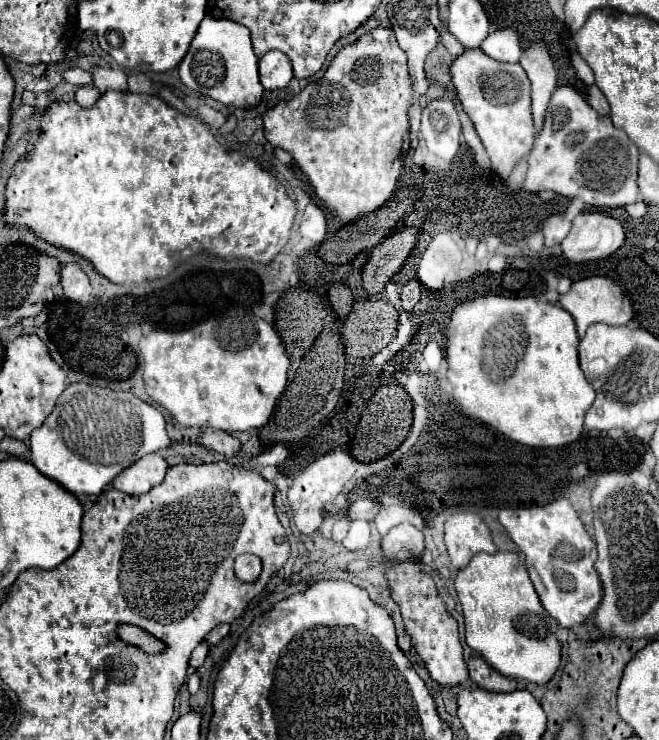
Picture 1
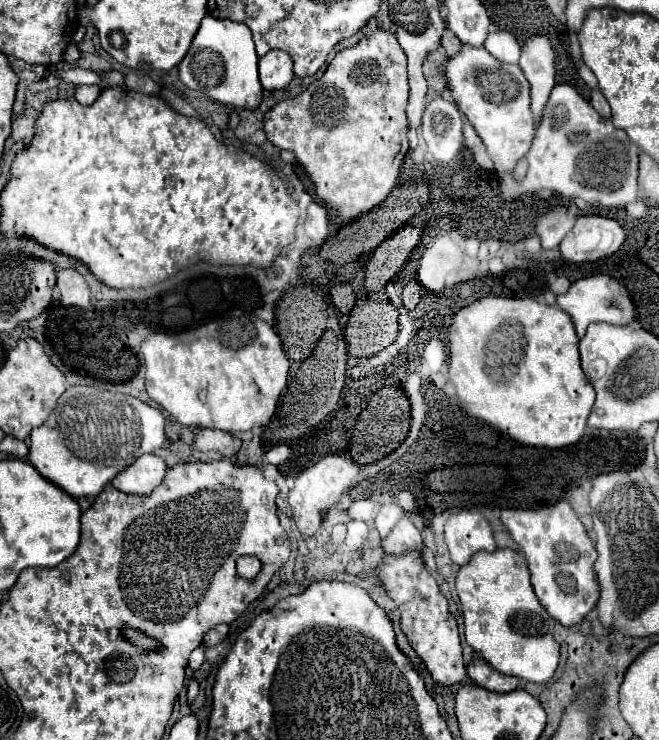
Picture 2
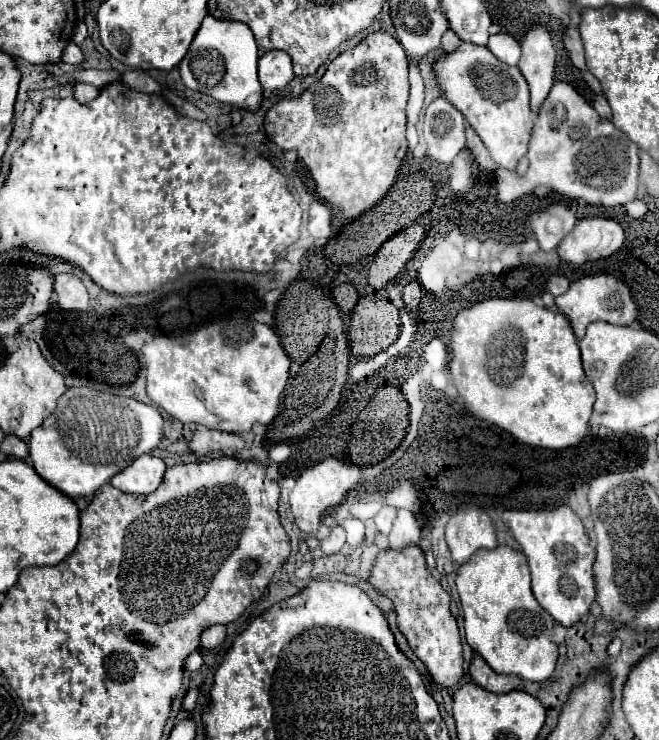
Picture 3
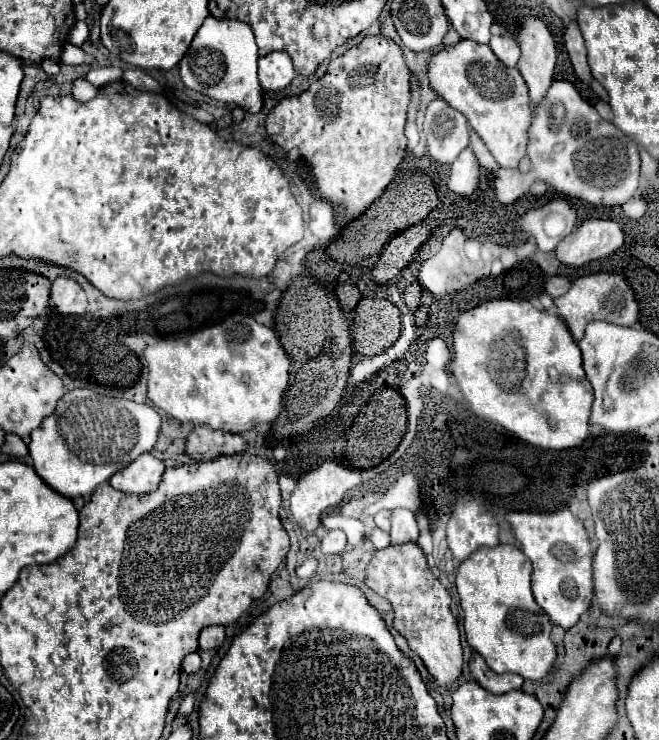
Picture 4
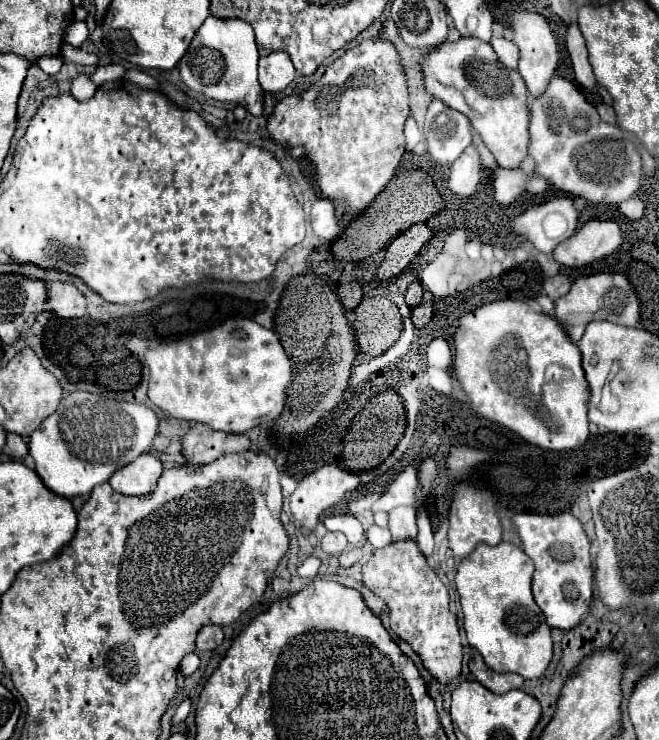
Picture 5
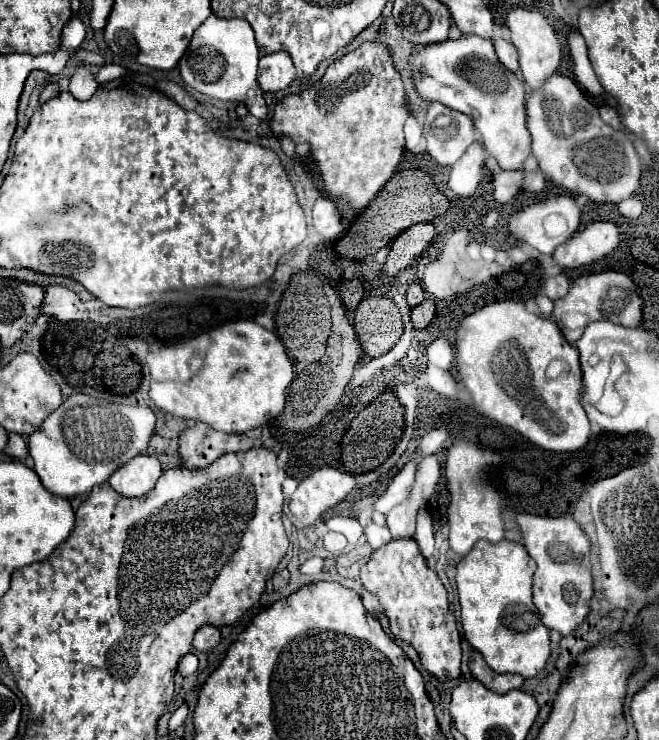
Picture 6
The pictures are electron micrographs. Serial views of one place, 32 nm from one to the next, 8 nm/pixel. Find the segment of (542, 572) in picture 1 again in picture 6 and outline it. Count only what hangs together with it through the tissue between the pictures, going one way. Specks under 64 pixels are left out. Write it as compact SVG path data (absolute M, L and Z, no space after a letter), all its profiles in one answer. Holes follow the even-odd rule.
M518 514L518 526L524 536L524 546L530 556L536 560L538 568L534 574L534 604L540 612L540 618L548 630L558 632L560 636L572 634L588 616L590 600L594 596L592 588L592 564L590 564L590 540L586 538L584 530L576 524L572 516L560 518L546 518L546 516L532 516L532 514Z

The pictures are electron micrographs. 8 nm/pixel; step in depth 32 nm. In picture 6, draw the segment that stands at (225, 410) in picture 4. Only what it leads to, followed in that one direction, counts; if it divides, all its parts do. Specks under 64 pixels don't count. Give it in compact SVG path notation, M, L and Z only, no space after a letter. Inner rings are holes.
M252 320L226 322L186 342L164 346L160 348L160 352L150 352L148 366L152 372L150 398L160 410L166 410L168 414L180 418L202 420L210 424L214 430L230 434L244 434L252 428L264 426L266 422L274 420L284 410L286 388L294 374L292 362L286 356L286 350L278 336Z

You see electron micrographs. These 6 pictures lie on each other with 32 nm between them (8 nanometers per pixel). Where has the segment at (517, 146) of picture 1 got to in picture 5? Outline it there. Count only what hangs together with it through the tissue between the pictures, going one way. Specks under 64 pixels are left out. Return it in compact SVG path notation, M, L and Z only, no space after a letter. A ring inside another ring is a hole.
M460 38L456 42L442 42L436 48L430 48L422 62L422 72L424 72L424 88L426 94L430 94L436 100L442 100L446 106L466 114L474 126L474 130L482 136L482 142L486 144L486 148L492 152L492 156L496 158L500 168L518 168L520 162L528 156L528 90L526 84L522 82L520 74L516 70L508 70L506 66L500 64L500 60L496 58L490 42L478 40L478 38ZM482 88L492 88L490 94L482 92Z

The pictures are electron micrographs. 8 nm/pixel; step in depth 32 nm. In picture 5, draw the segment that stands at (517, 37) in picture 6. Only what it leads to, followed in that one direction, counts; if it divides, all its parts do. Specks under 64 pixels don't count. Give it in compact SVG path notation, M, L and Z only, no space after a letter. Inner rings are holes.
M516 10L510 16L510 28L512 28L512 42L518 46L520 50L520 64L518 64L518 72L524 78L528 92L532 98L536 98L538 94L542 94L546 82L550 82L550 78L554 76L554 70L558 66L558 42L546 22L546 18L542 14L534 14L534 12L524 12L524 10Z

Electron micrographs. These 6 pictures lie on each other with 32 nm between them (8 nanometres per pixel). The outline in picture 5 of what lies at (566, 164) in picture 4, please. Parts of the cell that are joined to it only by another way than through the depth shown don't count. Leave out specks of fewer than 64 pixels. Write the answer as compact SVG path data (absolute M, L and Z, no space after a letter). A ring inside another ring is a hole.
M554 76L544 94L530 100L528 130L530 156L536 160L534 174L546 178L558 190L584 196L590 202L620 204L640 188L642 164L634 142L624 138L628 134L620 128L598 120L596 108L586 102L570 80ZM498 168L494 174L494 198L500 204L510 204L518 194L526 190L528 176L524 172L508 172L504 168Z

